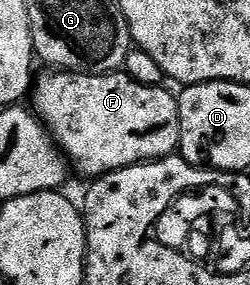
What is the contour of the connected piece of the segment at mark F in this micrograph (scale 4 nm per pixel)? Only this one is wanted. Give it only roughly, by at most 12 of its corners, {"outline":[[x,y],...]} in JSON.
{"outline":[[47,71],[33,112],[87,179],[179,148],[176,94]]}

